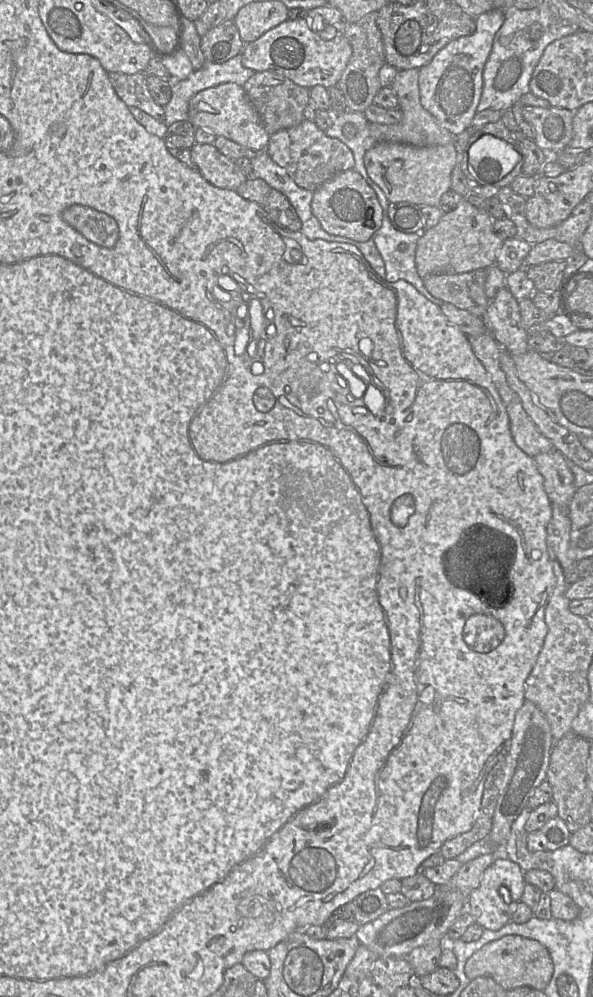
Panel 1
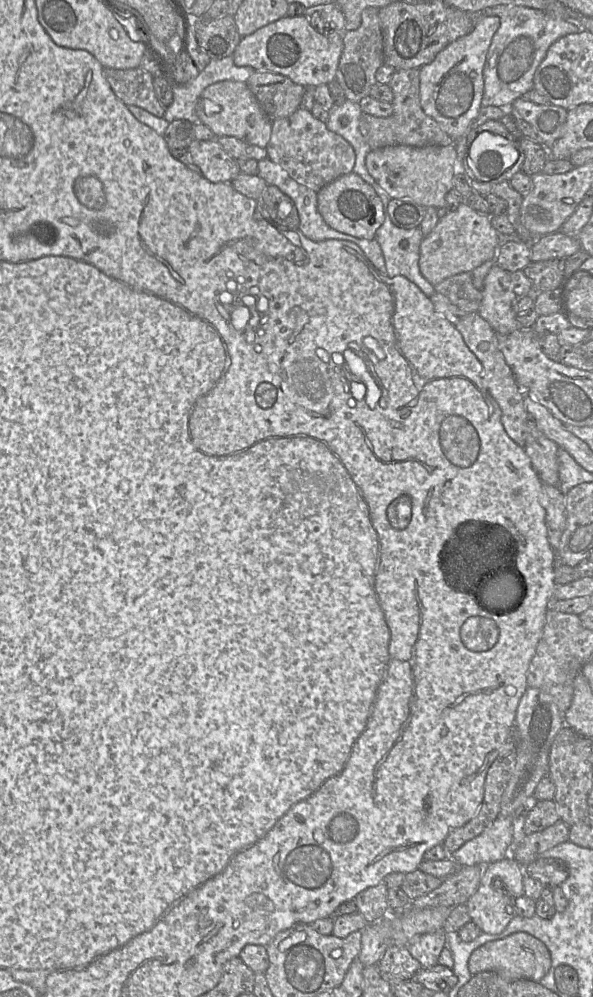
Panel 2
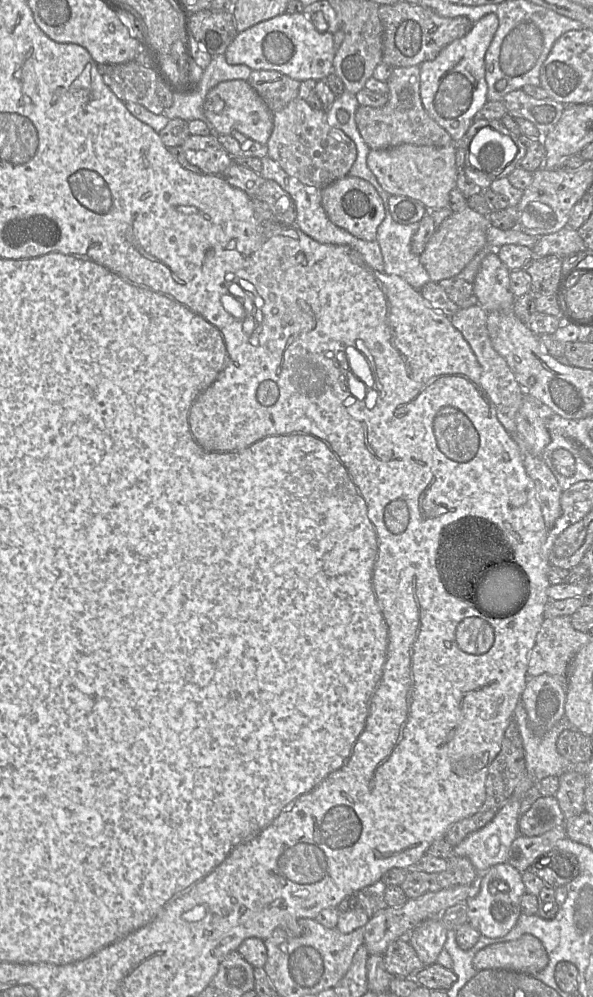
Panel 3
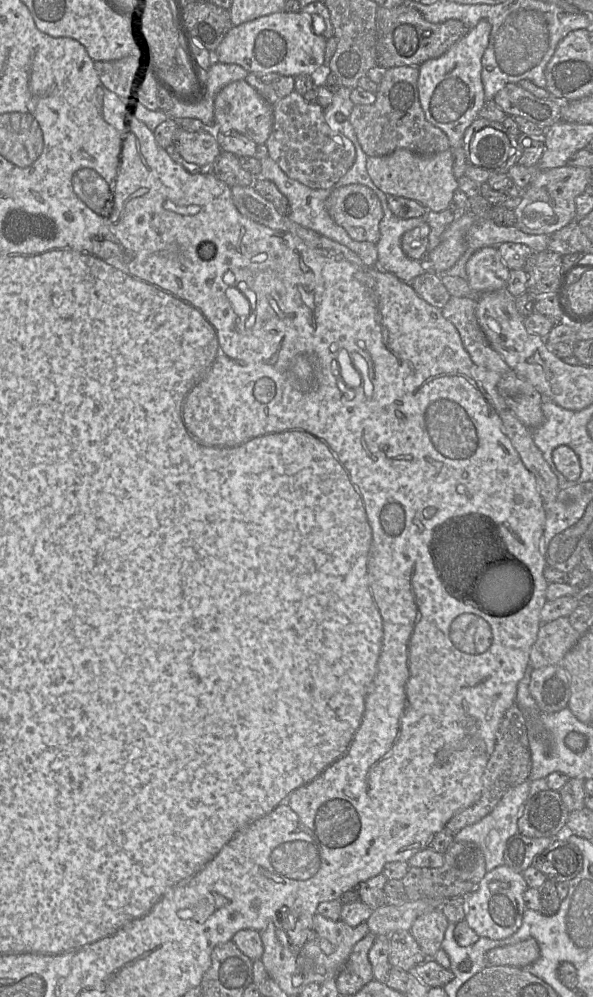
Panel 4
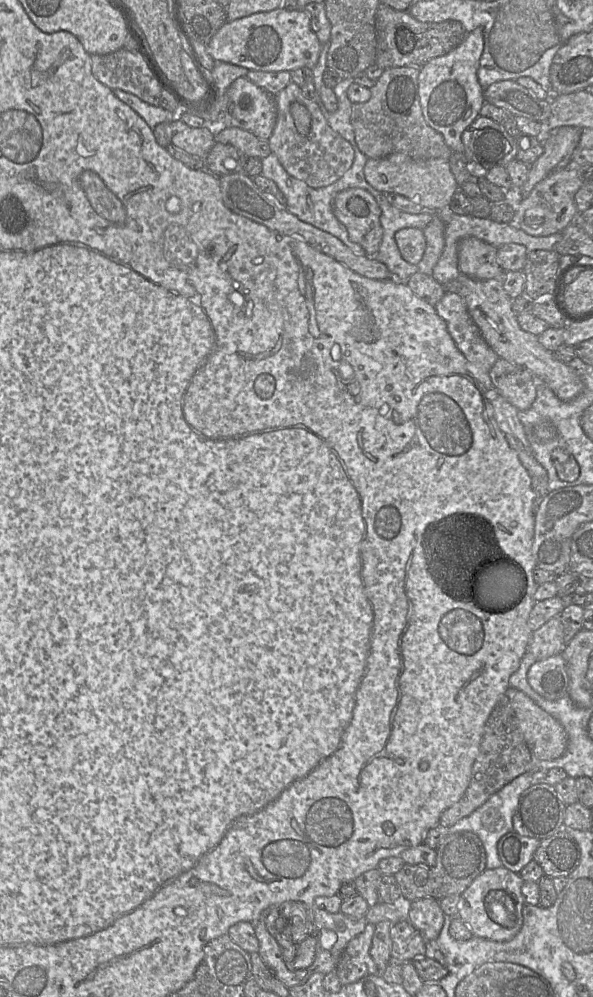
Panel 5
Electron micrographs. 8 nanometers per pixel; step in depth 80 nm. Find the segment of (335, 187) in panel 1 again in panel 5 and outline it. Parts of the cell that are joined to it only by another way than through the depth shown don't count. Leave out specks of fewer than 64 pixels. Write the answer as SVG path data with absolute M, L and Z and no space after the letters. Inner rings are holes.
M361 188L343 190L334 197L332 211L347 229L350 241L359 244L366 256L375 257L383 234L375 198Z

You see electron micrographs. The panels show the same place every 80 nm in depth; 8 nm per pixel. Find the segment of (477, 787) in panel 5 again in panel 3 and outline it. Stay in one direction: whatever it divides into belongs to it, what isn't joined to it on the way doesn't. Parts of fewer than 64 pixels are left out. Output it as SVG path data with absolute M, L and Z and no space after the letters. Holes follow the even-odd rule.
M512 719L505 730L501 750L489 767L486 778L486 799L480 810L474 815L452 824L443 837L452 847L457 846L469 834L478 831L493 820L503 807L519 782L526 776L525 750L518 724Z

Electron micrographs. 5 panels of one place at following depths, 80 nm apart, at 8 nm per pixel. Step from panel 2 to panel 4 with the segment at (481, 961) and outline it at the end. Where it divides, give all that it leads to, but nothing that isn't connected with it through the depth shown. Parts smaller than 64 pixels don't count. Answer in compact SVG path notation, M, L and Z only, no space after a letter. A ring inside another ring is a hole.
M531 937L515 944L493 948L487 952L490 966L525 967L535 962L539 956L538 943Z

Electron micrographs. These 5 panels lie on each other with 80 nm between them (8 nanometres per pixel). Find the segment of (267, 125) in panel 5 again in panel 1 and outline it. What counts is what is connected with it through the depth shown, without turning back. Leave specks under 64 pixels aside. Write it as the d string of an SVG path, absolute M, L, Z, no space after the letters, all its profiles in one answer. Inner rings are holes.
M223 83L194 95L188 104L188 119L194 128L203 128L214 135L225 137L255 151L266 151L270 135L248 99L243 86Z

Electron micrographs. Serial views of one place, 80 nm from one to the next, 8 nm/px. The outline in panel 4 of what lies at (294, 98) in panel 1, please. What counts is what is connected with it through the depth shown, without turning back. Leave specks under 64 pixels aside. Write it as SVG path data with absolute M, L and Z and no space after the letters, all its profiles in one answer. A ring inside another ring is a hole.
M249 72L245 79L270 105L274 105L295 89L294 78L276 73Z

